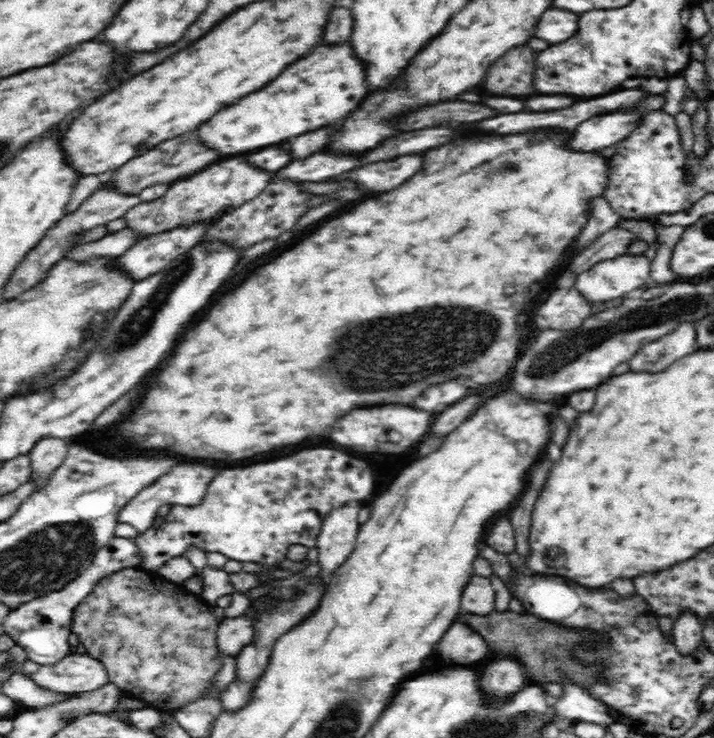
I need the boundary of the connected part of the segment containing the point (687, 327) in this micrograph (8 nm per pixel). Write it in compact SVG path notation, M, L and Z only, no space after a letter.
M680 322L680 326L658 340L645 344L628 360L630 370L634 372L662 372L672 362L697 350L694 322Z

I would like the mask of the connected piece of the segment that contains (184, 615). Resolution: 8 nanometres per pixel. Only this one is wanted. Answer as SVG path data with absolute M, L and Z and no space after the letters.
M124 568L118 570L102 578L92 592L87 594L84 600L76 606L73 612L71 632L78 635L79 642L82 643L86 652L96 660L99 660L108 673L109 681L114 683L121 693L135 694L144 701L147 701L148 706L158 710L158 712L174 712L181 706L203 697L209 693L211 682L214 675L222 667L222 658L218 658L217 650L217 628L219 627L220 613L215 607L208 604L200 595L186 590L182 583L172 583L164 579L157 571L148 571L140 568Z

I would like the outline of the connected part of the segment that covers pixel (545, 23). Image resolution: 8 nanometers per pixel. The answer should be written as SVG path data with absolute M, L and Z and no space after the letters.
M550 8L538 20L536 38L542 38L550 44L564 42L576 34L576 20L578 16L572 16L572 12Z

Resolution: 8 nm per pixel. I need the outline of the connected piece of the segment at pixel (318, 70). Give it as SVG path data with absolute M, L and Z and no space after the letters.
M350 42L340 46L318 46L306 58L290 64L272 84L220 110L212 120L200 126L198 132L212 148L220 148L224 156L250 152L334 124L336 118L348 116L366 94L366 66L354 54Z

